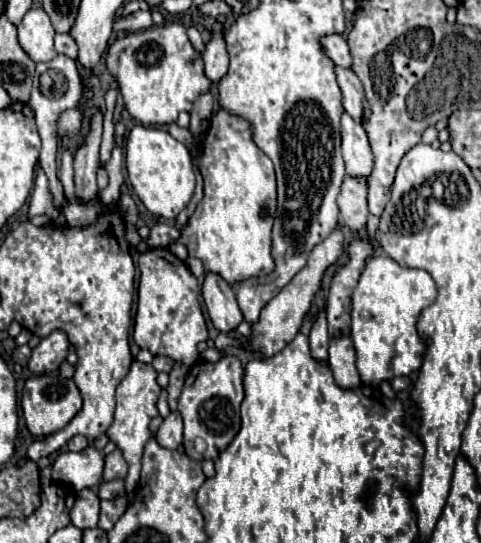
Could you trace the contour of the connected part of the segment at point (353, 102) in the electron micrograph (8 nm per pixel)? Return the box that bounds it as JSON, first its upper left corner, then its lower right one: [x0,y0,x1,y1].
[335,67,363,123]

